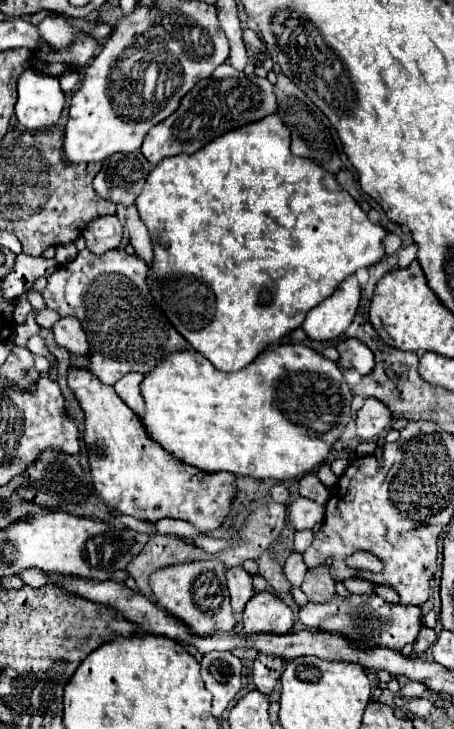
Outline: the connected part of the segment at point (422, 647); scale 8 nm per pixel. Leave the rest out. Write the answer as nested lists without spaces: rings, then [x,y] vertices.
[[[422,628],[416,642],[414,642],[414,654],[424,654],[436,640],[436,632],[432,628]]]

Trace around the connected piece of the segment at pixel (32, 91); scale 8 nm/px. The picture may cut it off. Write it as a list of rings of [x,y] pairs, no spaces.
[[[26,70],[18,80],[16,118],[28,130],[54,128],[62,116],[66,98],[58,78]]]

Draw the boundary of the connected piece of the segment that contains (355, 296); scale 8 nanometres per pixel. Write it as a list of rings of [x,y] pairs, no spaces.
[[[350,276],[346,278],[346,282],[338,286],[338,290],[330,298],[322,300],[308,312],[302,328],[312,340],[318,342],[334,340],[340,334],[344,334],[344,330],[352,324],[358,304],[360,304],[360,286],[356,276]]]

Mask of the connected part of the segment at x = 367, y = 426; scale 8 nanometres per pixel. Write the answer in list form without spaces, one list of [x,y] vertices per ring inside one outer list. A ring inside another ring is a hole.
[[[368,398],[356,412],[356,434],[360,440],[376,440],[392,424],[392,412],[376,398]]]

